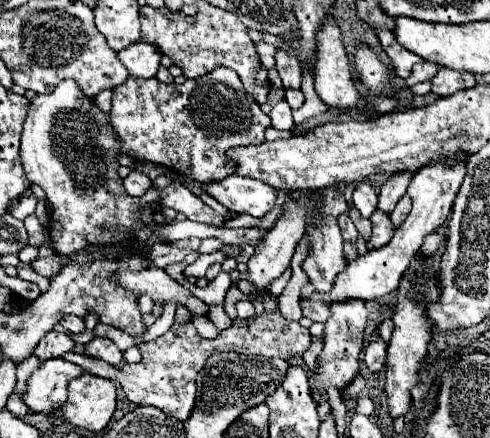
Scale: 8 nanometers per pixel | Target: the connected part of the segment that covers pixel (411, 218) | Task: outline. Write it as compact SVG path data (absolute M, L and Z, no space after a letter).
M458 153L458 157L454 159L452 165L448 161L432 161L430 165L424 165L422 169L418 169L410 181L410 187L408 187L408 195L414 201L412 211L406 217L406 221L396 229L390 243L384 245L382 249L372 249L366 255L360 255L354 263L348 263L346 271L338 275L334 289L330 293L326 293L326 295L314 293L310 299L302 299L304 317L324 323L330 317L330 303L350 299L364 299L364 301L380 299L380 297L388 295L390 291L394 291L400 283L400 277L408 269L412 257L422 247L426 235L438 231L444 225L444 221L448 219L452 201L454 201L454 197L462 185L462 179L466 175L466 159L468 159L466 153Z

